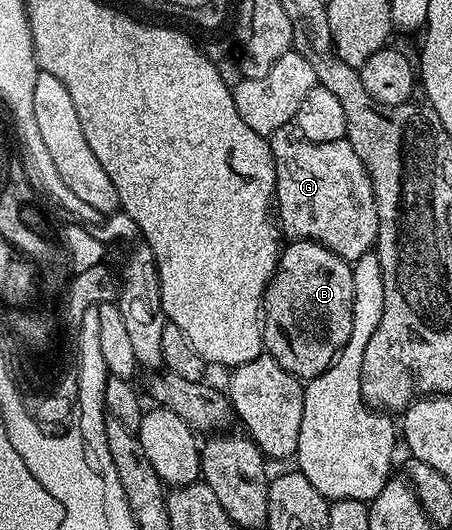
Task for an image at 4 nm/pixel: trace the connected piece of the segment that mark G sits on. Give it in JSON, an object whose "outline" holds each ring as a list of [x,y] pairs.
{"outline":[[[290,123],[278,126],[278,130],[274,130],[271,136],[267,137],[267,142],[274,154],[274,208],[278,213],[278,224],[283,235],[292,240],[318,242],[349,262],[355,262],[362,258],[362,254],[373,251],[378,234],[378,206],[367,168],[362,159],[358,158],[358,154],[354,154],[354,146],[350,146],[348,139],[338,142],[310,142],[310,138],[306,138],[302,130],[296,128],[295,123]]]}

